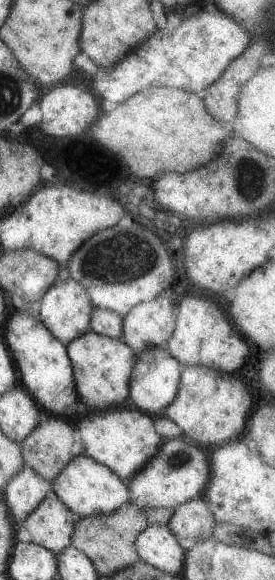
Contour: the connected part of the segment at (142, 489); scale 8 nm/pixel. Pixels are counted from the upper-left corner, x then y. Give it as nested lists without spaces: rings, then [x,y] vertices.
[[[183,438],[165,440],[152,457],[148,465],[144,465],[136,477],[126,483],[130,491],[130,501],[140,509],[168,508],[174,510],[194,497],[201,497],[210,475],[209,462],[206,455],[192,441]]]

